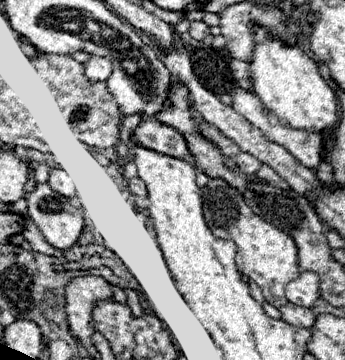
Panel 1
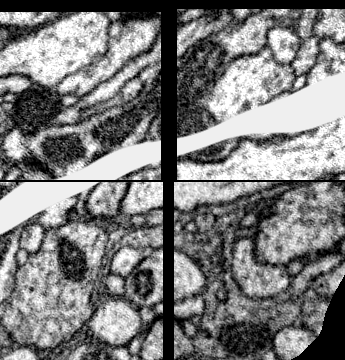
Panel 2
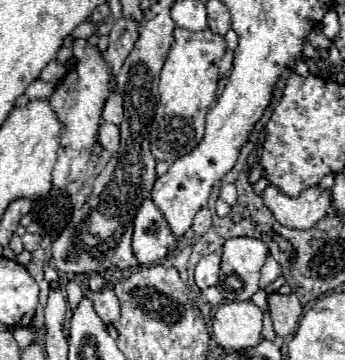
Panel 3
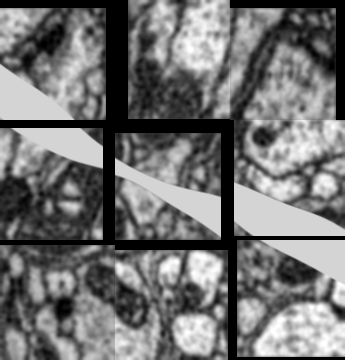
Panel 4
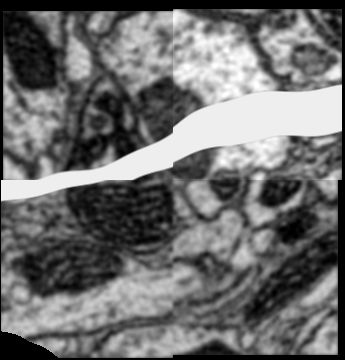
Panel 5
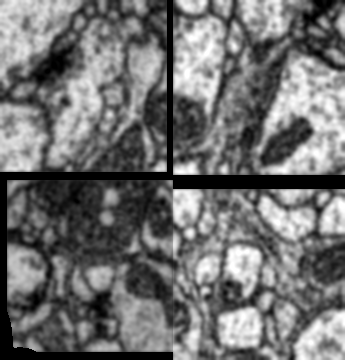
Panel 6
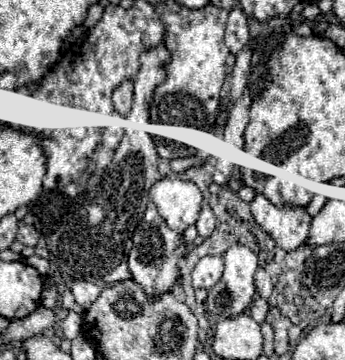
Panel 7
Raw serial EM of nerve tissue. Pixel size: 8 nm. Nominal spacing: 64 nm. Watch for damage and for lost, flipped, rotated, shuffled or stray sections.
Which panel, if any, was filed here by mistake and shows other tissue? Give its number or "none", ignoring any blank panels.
5

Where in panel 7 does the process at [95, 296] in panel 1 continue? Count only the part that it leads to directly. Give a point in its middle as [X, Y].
[289, 229]

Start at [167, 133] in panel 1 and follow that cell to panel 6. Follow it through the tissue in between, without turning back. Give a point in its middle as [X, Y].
[165, 229]

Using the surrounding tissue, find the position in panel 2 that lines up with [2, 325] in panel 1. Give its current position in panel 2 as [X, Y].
[276, 359]

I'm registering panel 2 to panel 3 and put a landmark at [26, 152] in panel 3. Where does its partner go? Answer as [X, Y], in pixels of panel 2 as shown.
[55, 51]

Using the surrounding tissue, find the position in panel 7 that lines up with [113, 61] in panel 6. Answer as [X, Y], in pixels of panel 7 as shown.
[124, 53]

